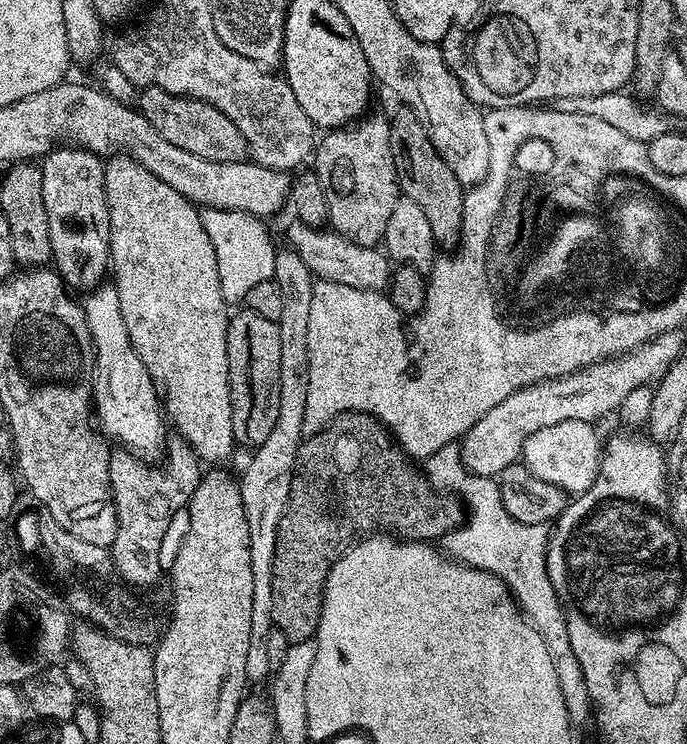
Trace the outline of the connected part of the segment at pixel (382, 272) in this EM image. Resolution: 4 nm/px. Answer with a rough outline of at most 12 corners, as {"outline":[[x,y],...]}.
{"outline":[[292,222],[291,251],[316,280],[383,293],[390,260],[335,230]]}

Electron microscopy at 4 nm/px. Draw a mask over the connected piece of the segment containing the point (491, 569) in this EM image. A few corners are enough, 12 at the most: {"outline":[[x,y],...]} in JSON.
{"outline":[[459,443],[427,456],[464,523],[442,537],[494,574],[550,650],[574,726],[594,712],[548,568],[549,525],[515,520]]}

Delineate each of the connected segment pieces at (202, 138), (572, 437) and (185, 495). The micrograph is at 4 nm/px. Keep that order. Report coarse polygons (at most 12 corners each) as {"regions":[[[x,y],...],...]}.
{"regions":[[[161,88],[138,110],[178,150],[210,162],[249,155],[222,110]],[[586,420],[543,427],[522,462],[566,493],[590,490],[602,436]],[[176,438],[164,469],[108,457],[112,564],[125,585],[160,576],[160,547],[202,462]]]}

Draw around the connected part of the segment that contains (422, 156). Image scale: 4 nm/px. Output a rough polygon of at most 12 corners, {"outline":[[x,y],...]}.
{"outline":[[409,108],[390,116],[401,193],[437,245],[460,243],[465,185]]}

